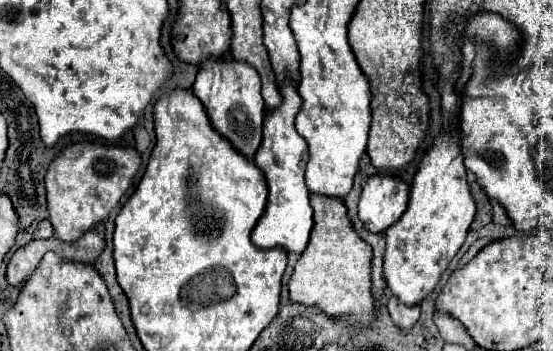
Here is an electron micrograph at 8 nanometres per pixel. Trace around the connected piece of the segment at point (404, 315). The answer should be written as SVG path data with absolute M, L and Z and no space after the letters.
M388 297L388 311L390 311L392 321L402 329L412 329L420 317L420 305L406 307L396 297Z

